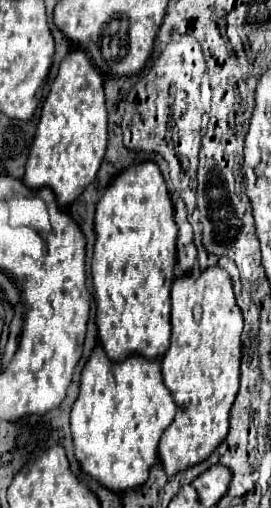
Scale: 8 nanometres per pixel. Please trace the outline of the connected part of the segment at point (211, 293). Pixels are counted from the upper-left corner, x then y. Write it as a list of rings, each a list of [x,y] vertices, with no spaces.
[[[219,266],[205,268],[195,280],[193,274],[177,276],[171,286],[171,326],[171,346],[161,358],[161,370],[165,386],[175,398],[177,414],[159,440],[159,460],[169,476],[209,458],[209,454],[225,440],[229,432],[229,410],[239,388],[243,312],[235,302],[227,270]]]

